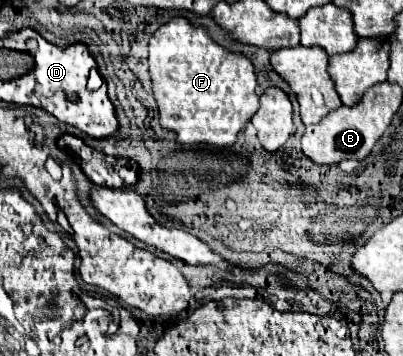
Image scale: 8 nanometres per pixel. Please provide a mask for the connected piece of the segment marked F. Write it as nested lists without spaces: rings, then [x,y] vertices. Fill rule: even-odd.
[[[172,17],[166,25],[158,27],[150,37],[150,77],[152,77],[152,93],[160,111],[160,125],[176,131],[176,141],[184,145],[210,145],[218,149],[226,149],[234,145],[238,133],[258,111],[258,93],[256,93],[256,73],[254,63],[242,55],[228,51],[218,45],[206,27],[196,27],[186,17]]]

